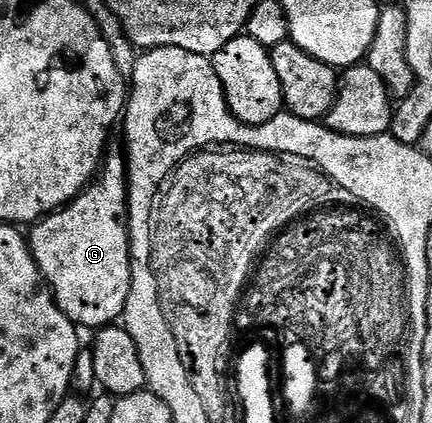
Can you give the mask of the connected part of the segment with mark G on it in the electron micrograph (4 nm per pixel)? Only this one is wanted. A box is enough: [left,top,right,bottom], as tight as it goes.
[27,148,131,331]

